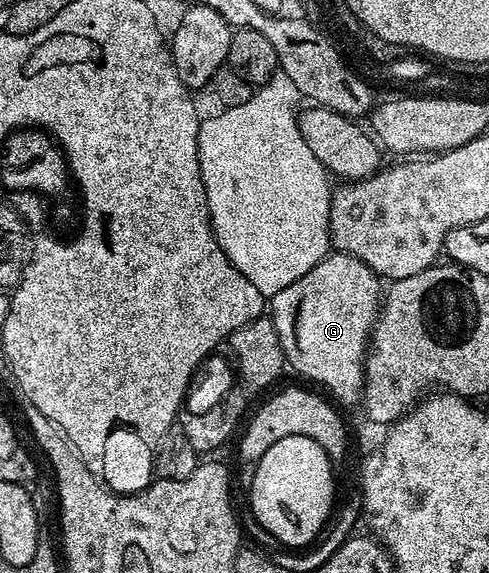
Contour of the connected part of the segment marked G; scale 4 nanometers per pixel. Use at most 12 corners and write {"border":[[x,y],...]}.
{"border":[[330,252],[272,295],[286,363],[361,401],[383,282]]}

